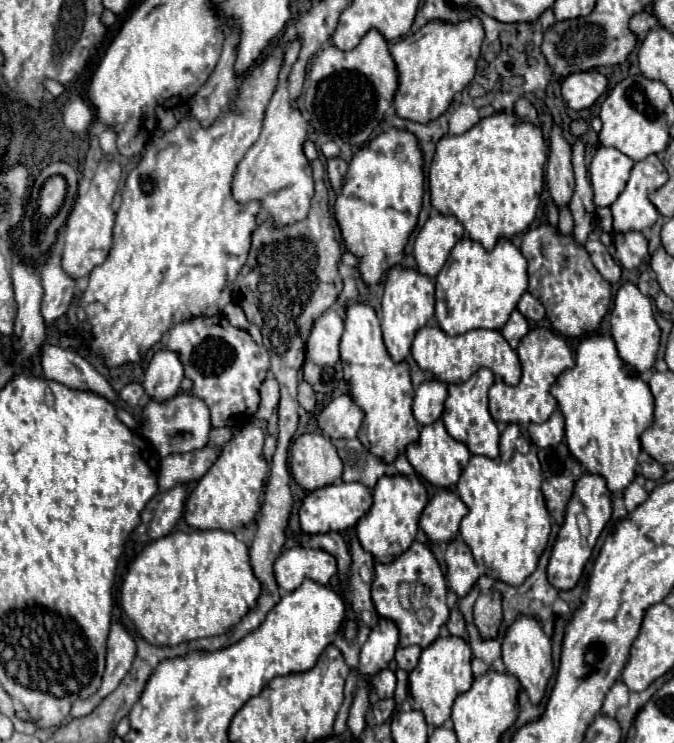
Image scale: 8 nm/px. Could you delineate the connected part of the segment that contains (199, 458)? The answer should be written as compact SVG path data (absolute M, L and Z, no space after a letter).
M204 446L194 452L184 454L170 454L162 460L158 472L158 490L166 492L174 486L174 482L190 482L202 478L208 468L218 460L220 448L218 446Z

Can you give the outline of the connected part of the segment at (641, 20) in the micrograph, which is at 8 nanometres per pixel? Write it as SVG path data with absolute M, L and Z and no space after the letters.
M638 12L630 20L630 30L636 36L644 36L650 28L656 28L656 26L658 26L658 20L650 12Z

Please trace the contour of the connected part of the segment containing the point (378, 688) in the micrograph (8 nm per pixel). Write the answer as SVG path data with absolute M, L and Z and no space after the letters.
M382 670L376 674L376 678L372 680L374 692L380 700L384 698L394 698L394 690L396 690L396 676L392 670Z

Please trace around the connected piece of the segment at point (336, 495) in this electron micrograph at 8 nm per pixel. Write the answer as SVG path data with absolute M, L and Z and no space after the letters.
M338 482L326 488L310 492L300 506L300 526L306 534L326 534L326 532L346 532L356 526L356 522L370 510L372 490L358 482Z

